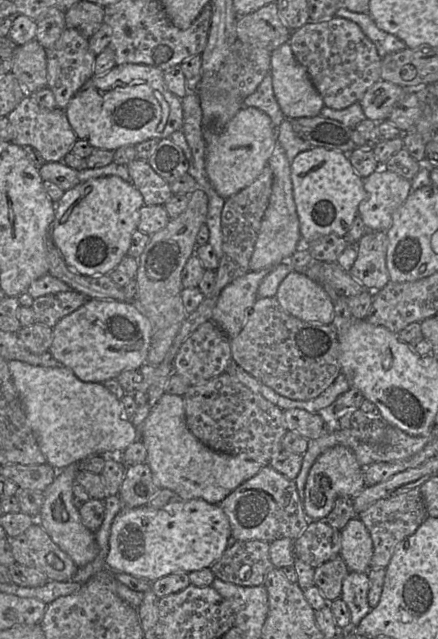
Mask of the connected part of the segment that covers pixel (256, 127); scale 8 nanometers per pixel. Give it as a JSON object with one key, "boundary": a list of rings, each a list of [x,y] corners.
{"boundary":[[[242,107],[225,130],[206,145],[205,168],[215,191],[224,199],[249,186],[262,172],[277,142],[271,118],[255,107]]]}

